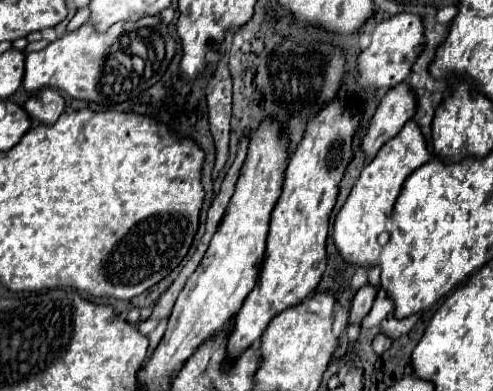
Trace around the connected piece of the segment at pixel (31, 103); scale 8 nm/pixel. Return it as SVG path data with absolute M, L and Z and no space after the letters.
M43 89L31 95L23 107L33 123L53 125L65 109L65 99L57 89Z

